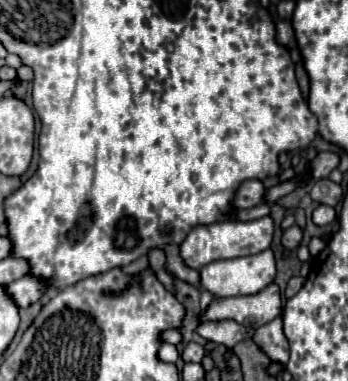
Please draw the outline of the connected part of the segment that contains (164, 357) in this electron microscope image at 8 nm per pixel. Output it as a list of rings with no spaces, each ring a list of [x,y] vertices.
[[[162,344],[160,350],[158,350],[158,358],[160,358],[162,362],[176,362],[176,360],[180,358],[180,352],[178,352],[176,346],[172,346],[172,344]]]

